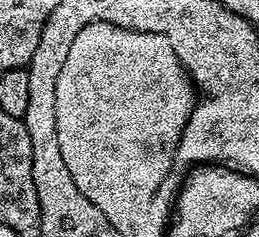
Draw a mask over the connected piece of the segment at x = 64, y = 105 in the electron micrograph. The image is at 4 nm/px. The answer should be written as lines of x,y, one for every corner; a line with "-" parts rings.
94,20
89,26
85,26
81,34
73,38
73,46
69,46
69,54
65,57
65,66
61,69
61,75
57,77
57,130
53,133
57,146
61,146
61,158
69,174
77,182
77,190
81,190
81,194
85,194
102,214
107,212
107,204
115,204
115,200
151,200
151,192
156,192
157,186
162,184
176,167
175,151
178,148
178,141
185,132
185,124
193,114
196,103
197,89
183,69
183,63
177,58
173,46
169,46
164,36
122,28
104,20

